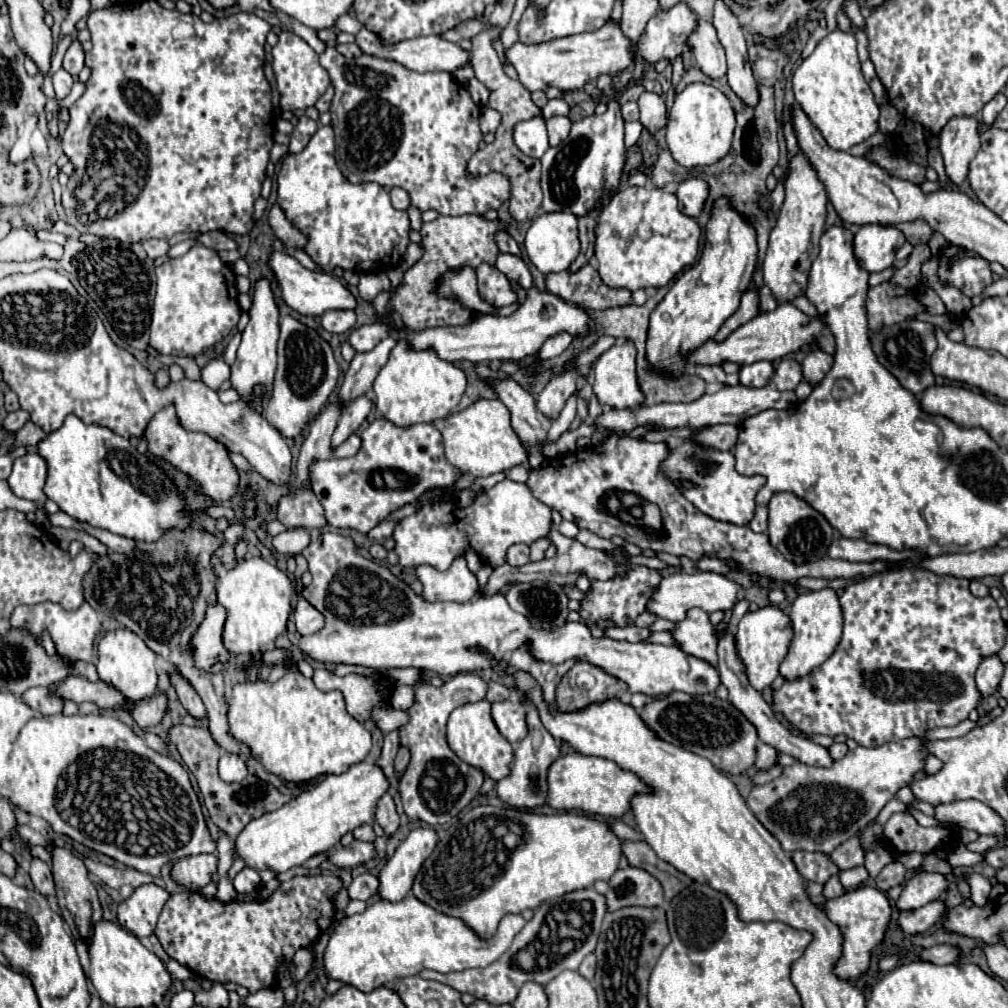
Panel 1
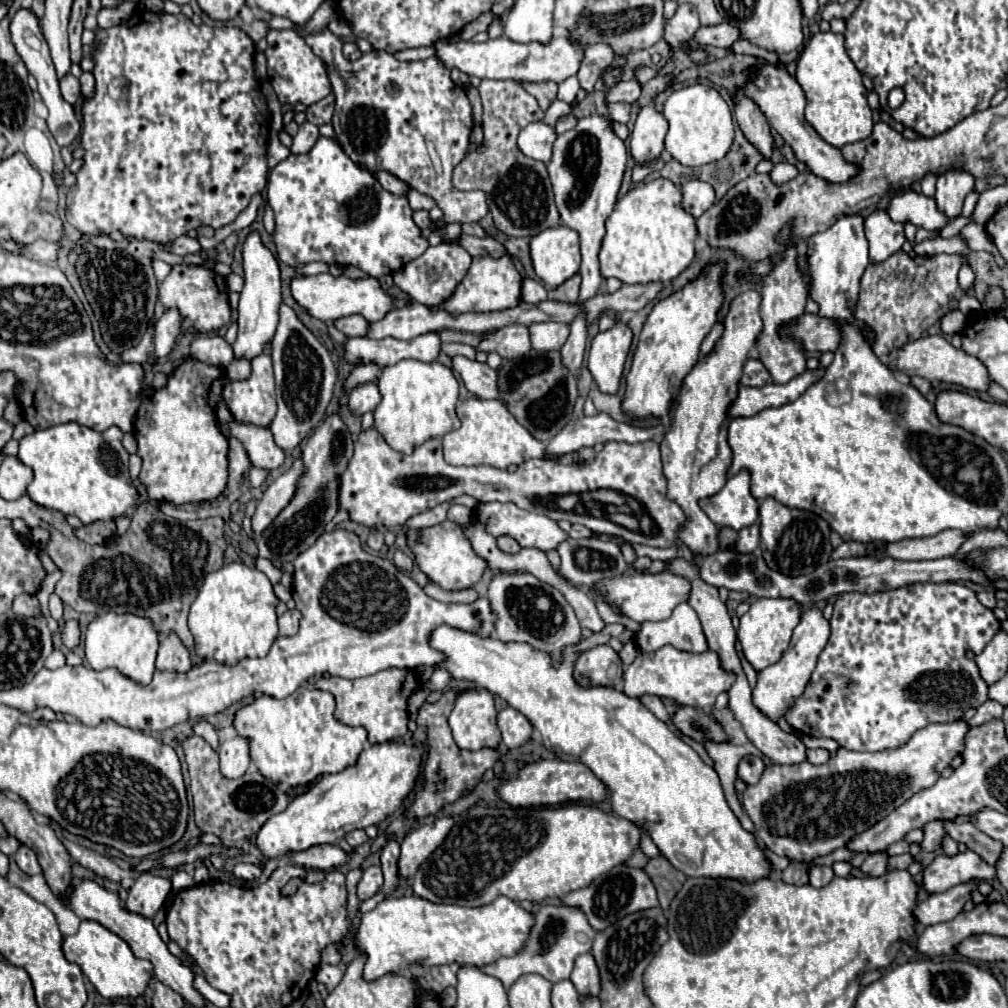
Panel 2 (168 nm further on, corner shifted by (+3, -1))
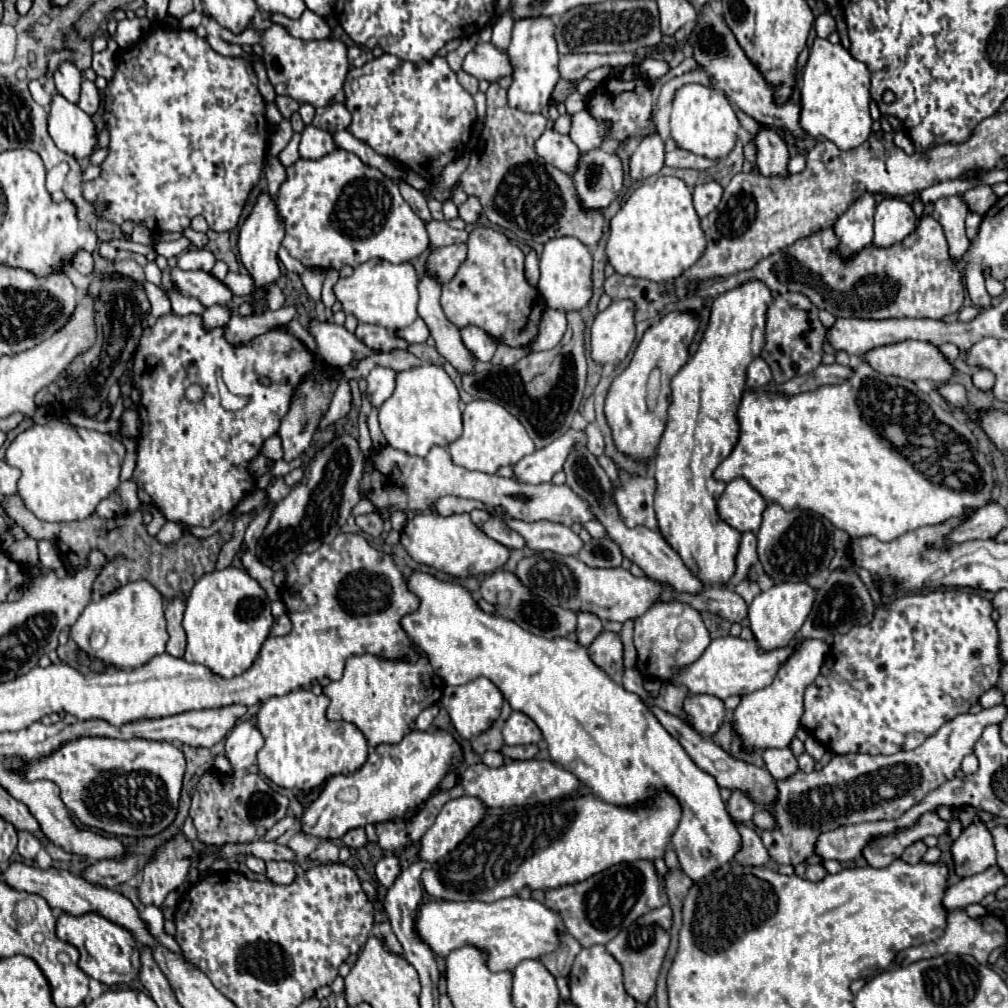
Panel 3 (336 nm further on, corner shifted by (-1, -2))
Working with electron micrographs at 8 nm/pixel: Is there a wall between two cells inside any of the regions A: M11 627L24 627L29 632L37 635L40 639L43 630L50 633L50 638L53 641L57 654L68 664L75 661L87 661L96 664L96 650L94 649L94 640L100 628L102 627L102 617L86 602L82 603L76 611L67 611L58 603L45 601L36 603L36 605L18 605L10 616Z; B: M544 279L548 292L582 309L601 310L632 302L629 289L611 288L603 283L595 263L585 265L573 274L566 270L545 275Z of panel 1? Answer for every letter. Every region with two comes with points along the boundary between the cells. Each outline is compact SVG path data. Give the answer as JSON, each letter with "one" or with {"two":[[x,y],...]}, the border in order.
{"A":"one","B":"one"}

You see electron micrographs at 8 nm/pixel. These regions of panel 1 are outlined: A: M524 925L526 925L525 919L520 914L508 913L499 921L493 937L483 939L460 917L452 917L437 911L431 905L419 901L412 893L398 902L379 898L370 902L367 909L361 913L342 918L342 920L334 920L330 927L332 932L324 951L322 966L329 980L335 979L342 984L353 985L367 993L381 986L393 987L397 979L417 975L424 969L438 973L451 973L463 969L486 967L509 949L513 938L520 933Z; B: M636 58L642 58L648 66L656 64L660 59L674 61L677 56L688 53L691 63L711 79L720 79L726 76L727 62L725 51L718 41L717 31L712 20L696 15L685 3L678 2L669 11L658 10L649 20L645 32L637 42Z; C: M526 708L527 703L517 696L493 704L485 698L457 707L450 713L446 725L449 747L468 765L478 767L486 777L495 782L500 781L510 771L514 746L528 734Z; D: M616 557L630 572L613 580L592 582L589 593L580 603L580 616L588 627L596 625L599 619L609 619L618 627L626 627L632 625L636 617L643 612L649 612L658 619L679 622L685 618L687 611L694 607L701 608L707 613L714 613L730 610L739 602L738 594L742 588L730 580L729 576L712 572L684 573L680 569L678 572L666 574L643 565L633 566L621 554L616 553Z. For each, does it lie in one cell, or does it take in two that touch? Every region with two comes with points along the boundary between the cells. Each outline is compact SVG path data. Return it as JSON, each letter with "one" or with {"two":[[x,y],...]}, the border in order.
{"A":"one","B":{"two":[[698,16],[693,27],[685,36],[688,52]]},"C":{"two":[[492,704],[491,715],[494,725],[514,745]]},"D":{"two":[[663,573],[649,593],[644,608],[645,611]]}}

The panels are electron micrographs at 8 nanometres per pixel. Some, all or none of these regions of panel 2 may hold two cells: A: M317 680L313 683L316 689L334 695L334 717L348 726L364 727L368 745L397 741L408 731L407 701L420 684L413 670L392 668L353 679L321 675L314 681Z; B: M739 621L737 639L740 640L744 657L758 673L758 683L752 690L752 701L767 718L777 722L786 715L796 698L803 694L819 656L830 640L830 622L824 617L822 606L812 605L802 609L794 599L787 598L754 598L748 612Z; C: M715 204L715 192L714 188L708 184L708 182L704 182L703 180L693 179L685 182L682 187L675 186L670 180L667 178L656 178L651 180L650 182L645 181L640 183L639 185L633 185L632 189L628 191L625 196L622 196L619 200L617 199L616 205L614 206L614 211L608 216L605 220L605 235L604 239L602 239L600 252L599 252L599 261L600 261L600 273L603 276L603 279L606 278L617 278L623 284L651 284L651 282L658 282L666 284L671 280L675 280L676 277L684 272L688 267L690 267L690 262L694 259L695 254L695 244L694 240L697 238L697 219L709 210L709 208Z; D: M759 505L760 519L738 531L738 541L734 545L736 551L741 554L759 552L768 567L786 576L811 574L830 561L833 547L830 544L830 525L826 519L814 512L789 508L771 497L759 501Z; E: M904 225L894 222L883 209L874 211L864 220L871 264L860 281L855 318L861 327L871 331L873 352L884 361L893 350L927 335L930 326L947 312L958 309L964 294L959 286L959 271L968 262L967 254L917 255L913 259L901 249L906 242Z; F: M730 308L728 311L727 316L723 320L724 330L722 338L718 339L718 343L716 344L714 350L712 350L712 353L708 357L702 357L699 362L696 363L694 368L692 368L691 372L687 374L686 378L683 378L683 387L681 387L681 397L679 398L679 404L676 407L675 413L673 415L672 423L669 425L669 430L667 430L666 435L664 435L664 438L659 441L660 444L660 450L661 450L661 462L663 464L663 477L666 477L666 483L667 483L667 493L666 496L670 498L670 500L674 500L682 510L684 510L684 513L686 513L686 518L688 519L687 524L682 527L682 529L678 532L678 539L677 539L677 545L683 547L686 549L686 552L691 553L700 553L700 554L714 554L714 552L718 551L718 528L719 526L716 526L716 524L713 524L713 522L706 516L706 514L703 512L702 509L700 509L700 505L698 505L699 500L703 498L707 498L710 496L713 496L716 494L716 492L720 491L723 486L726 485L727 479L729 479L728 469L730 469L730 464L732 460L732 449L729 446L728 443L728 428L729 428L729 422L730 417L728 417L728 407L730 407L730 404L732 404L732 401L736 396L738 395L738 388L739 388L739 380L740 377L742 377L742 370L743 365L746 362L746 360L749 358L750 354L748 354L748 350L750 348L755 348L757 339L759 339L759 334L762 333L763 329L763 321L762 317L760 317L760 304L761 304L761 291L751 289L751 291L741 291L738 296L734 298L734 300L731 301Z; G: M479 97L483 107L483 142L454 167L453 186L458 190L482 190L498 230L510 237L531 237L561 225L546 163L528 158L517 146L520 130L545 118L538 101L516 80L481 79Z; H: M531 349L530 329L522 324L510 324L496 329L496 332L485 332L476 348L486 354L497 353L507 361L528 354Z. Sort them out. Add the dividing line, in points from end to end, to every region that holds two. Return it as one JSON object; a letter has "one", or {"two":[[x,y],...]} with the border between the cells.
{"A":"one","B":{"two":[[802,609],[800,617],[791,633],[789,643],[782,655],[758,673]]},"C":{"two":[[679,187],[680,204],[696,219]]},"D":{"two":[[758,520],[759,536],[758,551]]},"E":{"two":[[901,249],[878,263],[871,263]]},"F":"one","G":"one","H":"one"}

